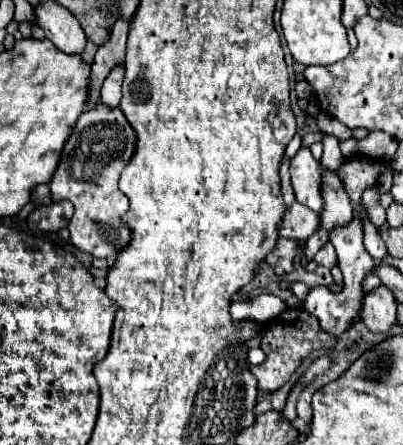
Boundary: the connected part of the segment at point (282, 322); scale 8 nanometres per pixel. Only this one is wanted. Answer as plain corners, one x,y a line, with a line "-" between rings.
286,310
276,320
270,320
266,324
262,344
260,344
260,348
266,352
266,360
258,366
252,366
252,372
258,378
260,396
264,392
274,392
280,386
284,386
284,382
288,382
288,378
292,376
292,372
298,368
300,360
308,352
320,350
320,348
332,348
332,342
336,342
334,336
320,330
320,324
316,322
316,318
312,318
306,310

